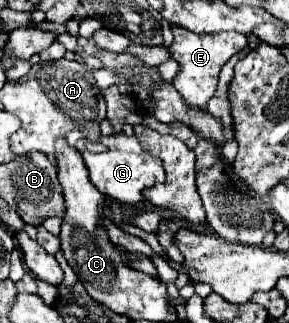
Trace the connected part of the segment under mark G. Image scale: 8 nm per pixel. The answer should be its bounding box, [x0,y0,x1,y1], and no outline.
[76,134,164,204]

